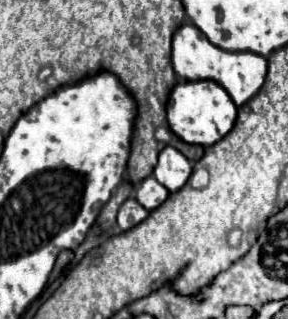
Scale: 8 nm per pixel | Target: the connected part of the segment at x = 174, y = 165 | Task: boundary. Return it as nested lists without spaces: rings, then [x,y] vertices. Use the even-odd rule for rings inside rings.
[[[165,147],[161,153],[159,153],[159,163],[155,165],[155,179],[159,183],[163,183],[167,187],[167,191],[175,193],[179,191],[187,179],[191,177],[191,163],[175,149],[175,147]]]

